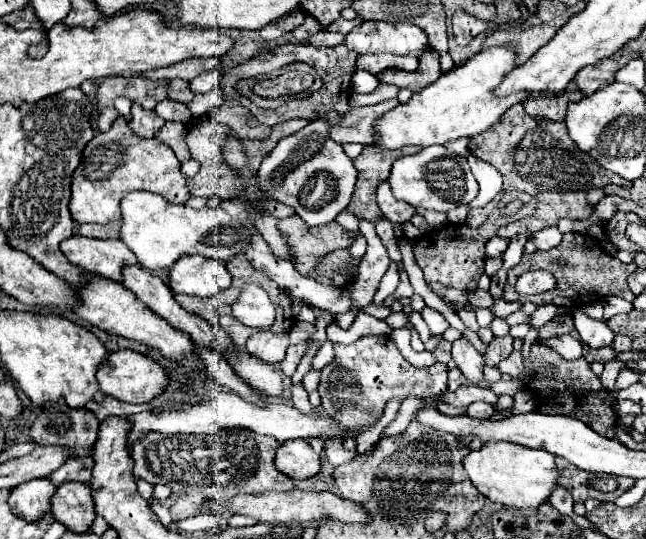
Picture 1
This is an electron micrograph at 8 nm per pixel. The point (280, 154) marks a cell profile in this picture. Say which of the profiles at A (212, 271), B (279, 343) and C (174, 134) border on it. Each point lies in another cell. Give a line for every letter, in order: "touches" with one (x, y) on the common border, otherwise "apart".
A: apart
B: apart
C: apart

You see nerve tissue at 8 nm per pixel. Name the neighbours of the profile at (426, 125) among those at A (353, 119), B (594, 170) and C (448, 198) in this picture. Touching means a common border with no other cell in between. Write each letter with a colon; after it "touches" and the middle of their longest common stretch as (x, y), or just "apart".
A: touches (378, 118)
B: touches (498, 119)
C: touches (432, 144)

